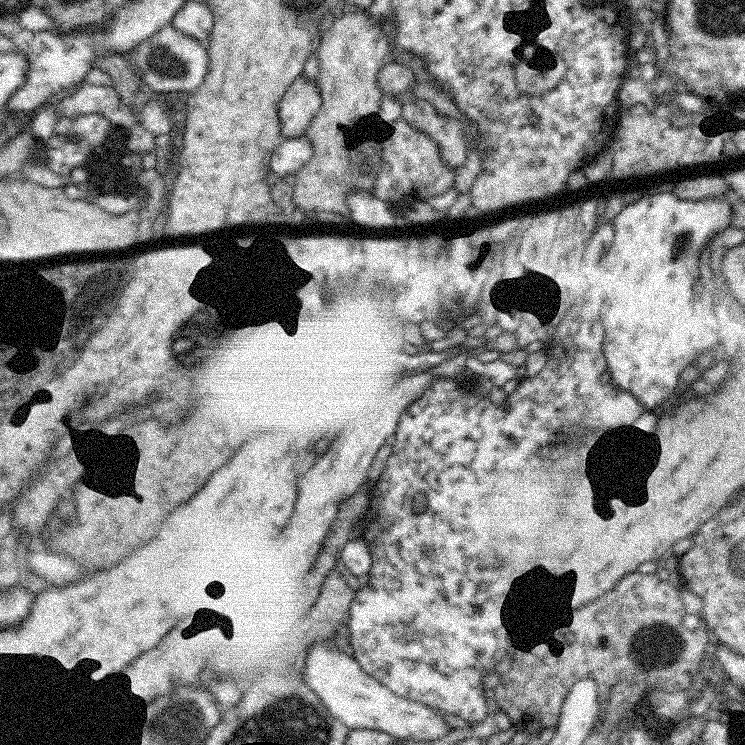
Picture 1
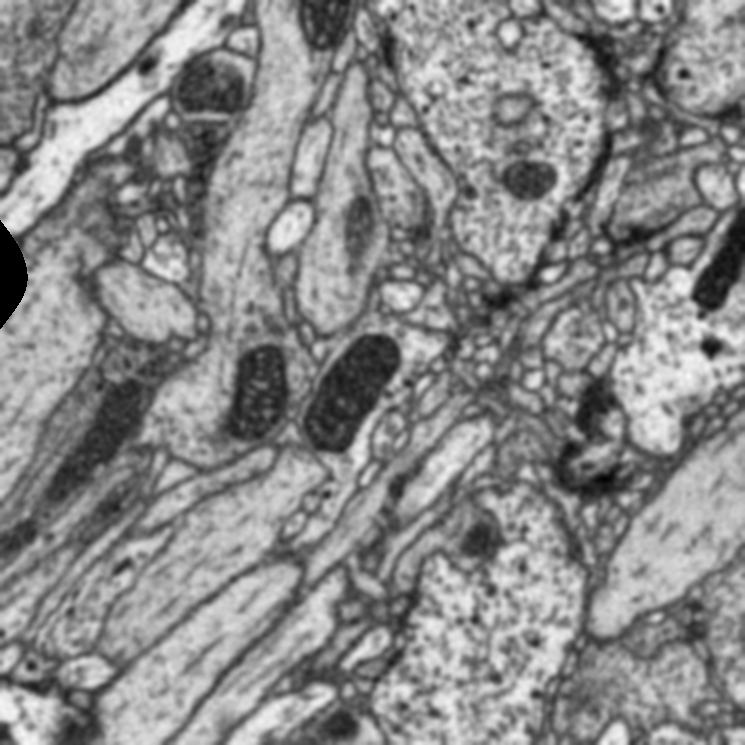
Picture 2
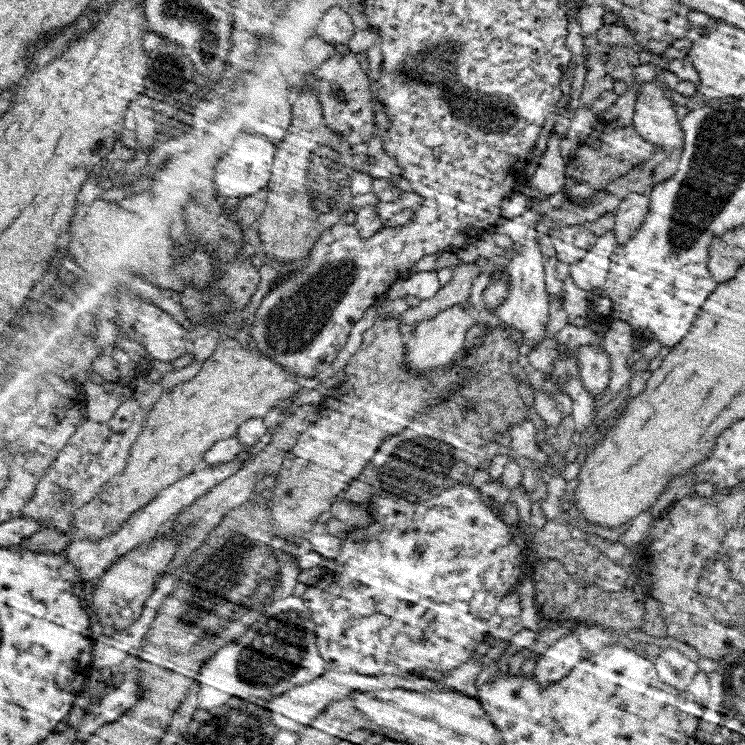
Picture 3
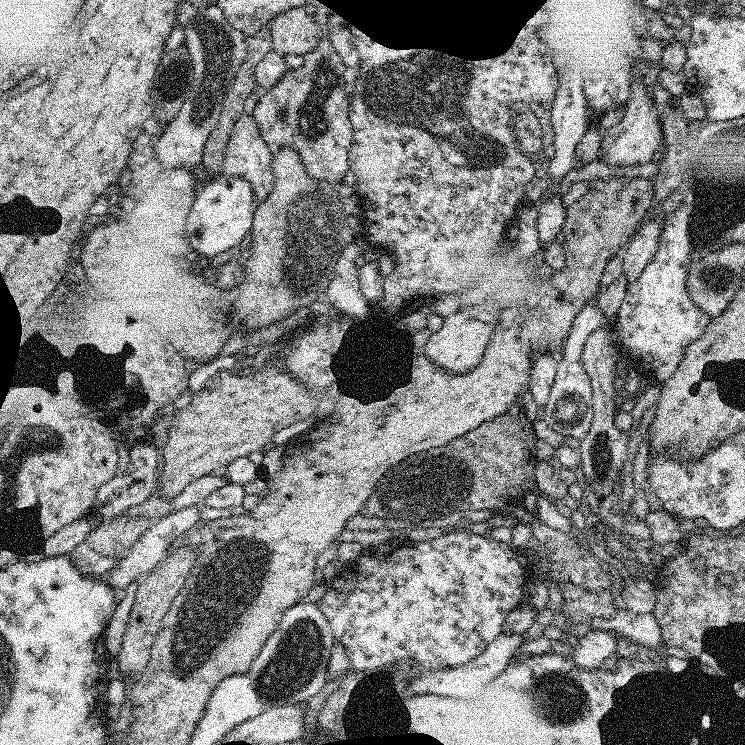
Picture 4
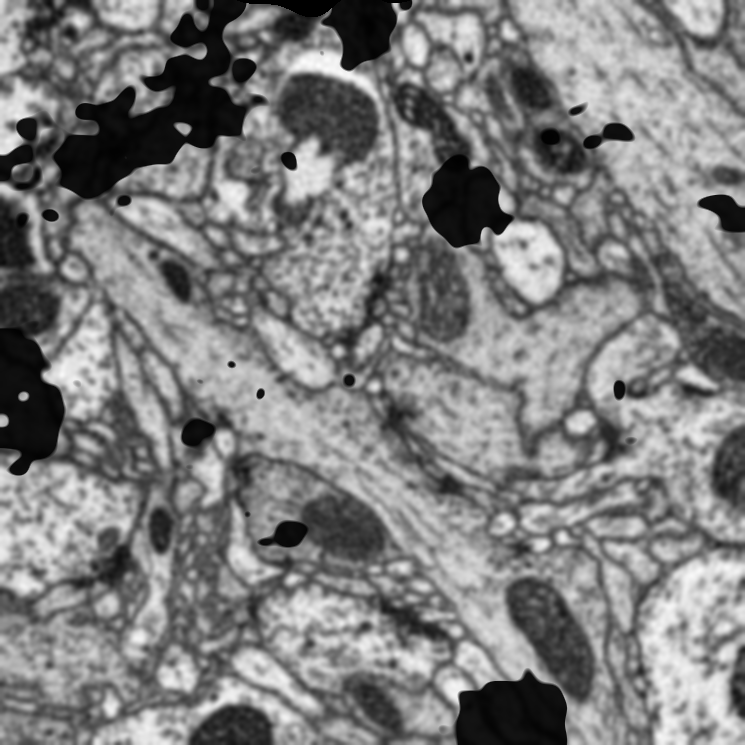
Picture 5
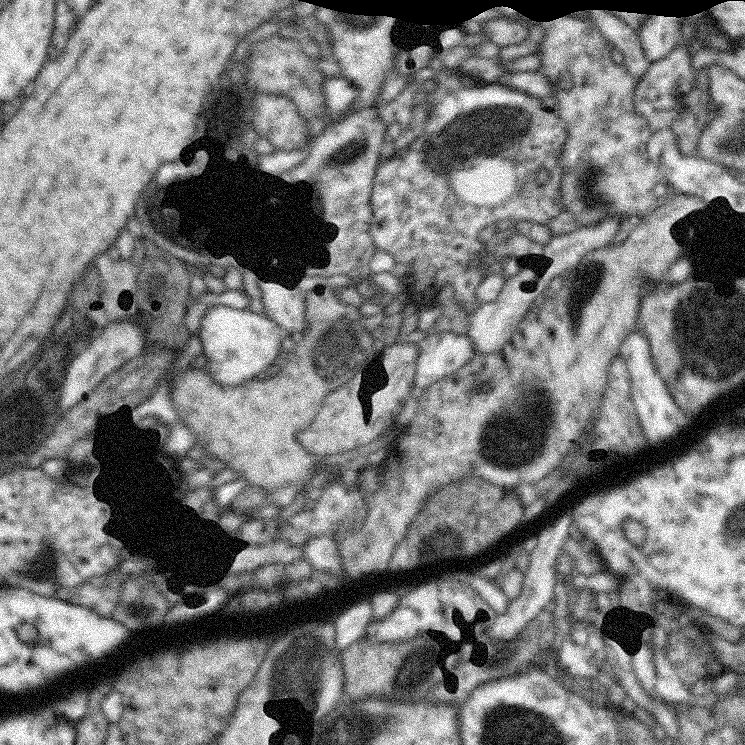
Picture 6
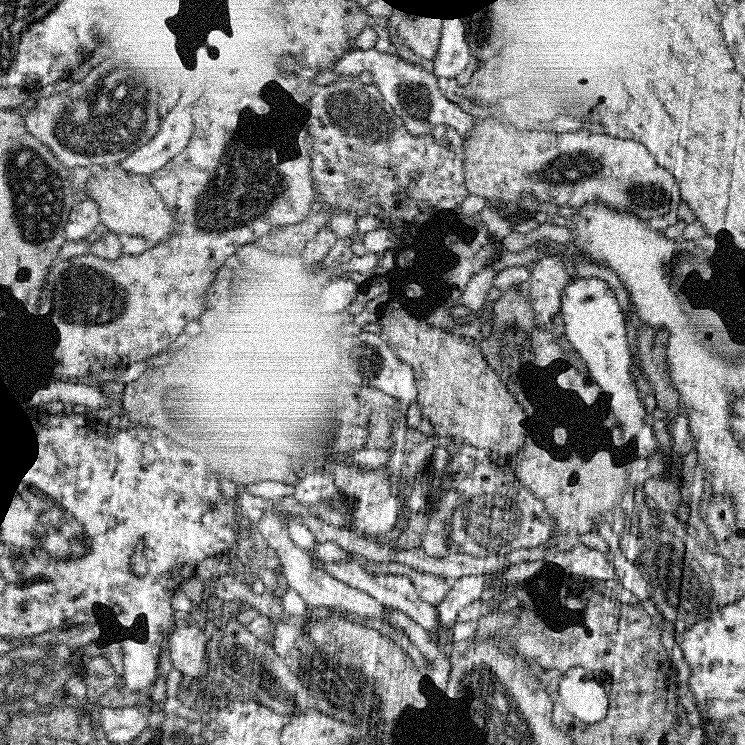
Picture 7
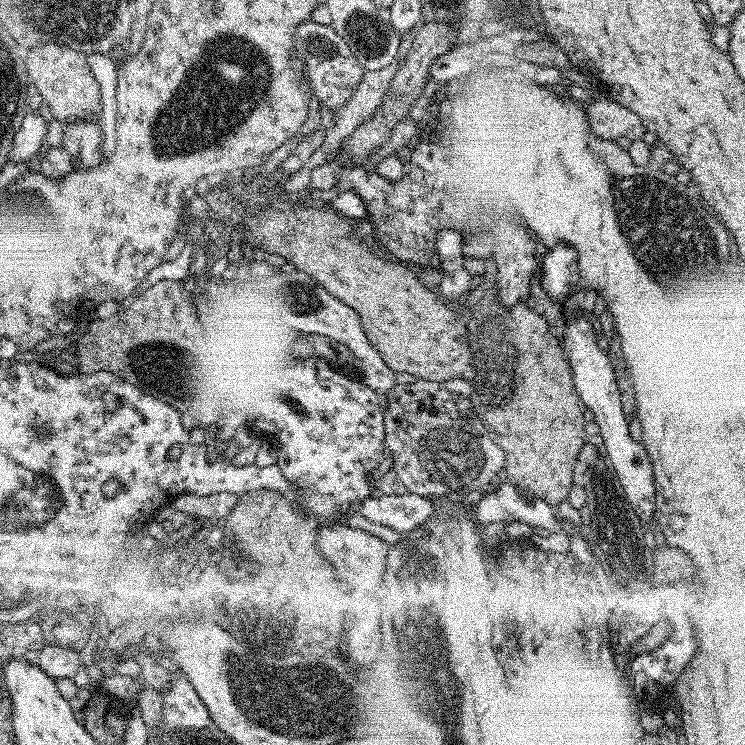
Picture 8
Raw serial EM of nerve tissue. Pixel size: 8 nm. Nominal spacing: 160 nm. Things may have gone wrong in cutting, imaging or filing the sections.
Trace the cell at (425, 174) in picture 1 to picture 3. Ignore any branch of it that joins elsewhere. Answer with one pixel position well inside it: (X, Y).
(340, 85)

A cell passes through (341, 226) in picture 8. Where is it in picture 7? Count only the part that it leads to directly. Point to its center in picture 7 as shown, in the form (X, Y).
(460, 396)

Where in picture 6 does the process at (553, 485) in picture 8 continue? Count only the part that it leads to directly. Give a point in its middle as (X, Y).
(252, 417)

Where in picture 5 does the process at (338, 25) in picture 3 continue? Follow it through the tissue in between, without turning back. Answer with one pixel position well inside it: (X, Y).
(444, 73)

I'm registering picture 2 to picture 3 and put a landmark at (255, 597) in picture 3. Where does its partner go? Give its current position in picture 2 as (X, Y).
(314, 680)

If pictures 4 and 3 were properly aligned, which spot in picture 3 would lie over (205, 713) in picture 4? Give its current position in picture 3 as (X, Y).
(189, 693)

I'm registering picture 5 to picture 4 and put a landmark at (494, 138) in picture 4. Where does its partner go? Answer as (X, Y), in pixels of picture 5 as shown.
(264, 189)

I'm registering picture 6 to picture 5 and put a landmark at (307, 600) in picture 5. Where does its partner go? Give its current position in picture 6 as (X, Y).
(453, 587)

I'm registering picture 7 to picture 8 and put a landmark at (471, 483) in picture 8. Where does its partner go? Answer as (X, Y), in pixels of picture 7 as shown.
(513, 543)

